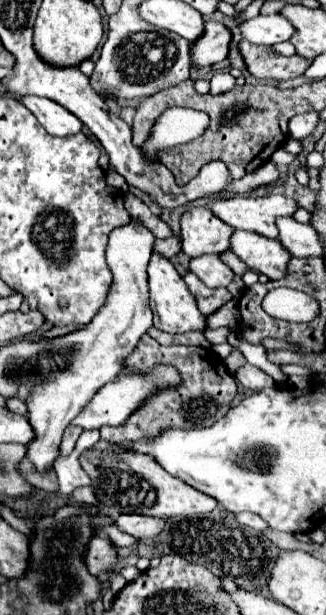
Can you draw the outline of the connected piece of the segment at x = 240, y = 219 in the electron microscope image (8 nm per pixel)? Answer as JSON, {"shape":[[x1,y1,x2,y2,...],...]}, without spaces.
{"shape":[[231,196,209,200,207,208,233,228,259,232,267,238,277,238,277,216,293,216,297,202,287,196]]}

